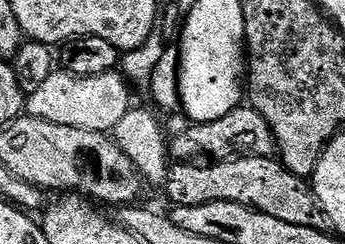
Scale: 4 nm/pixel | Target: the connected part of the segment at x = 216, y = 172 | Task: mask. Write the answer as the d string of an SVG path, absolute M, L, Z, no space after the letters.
M238 156L219 162L176 162L169 167L166 189L175 206L206 206L206 202L238 202L262 214L282 218L293 226L324 228L326 217L311 183L290 174L279 159L271 156Z

